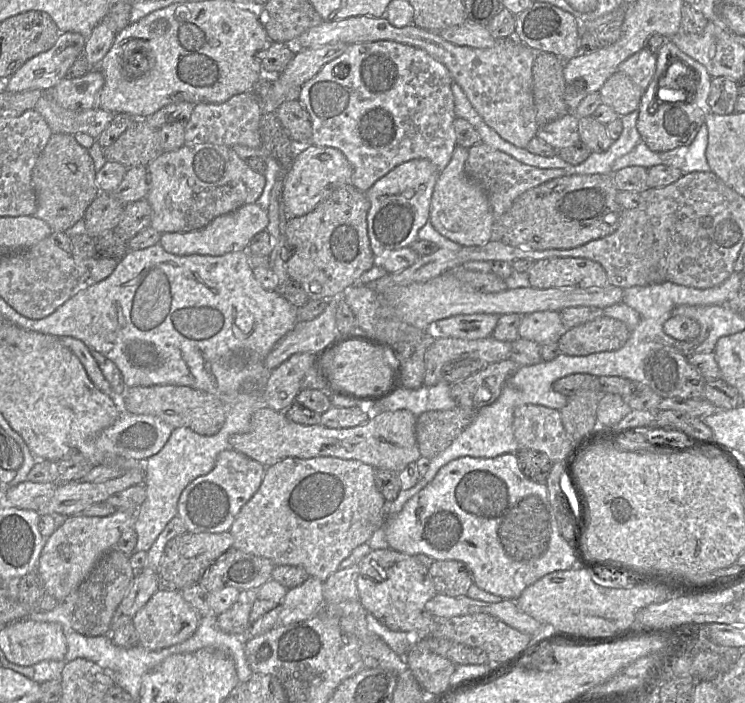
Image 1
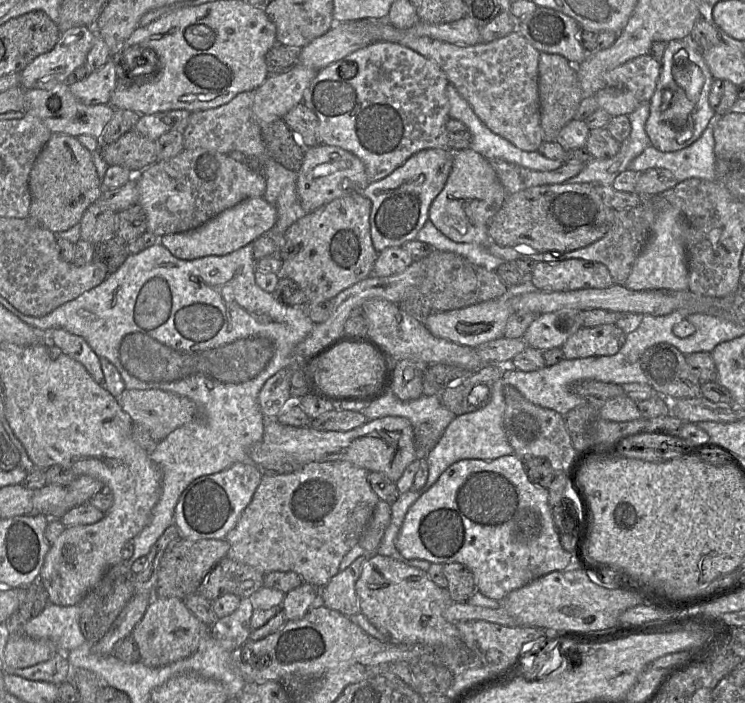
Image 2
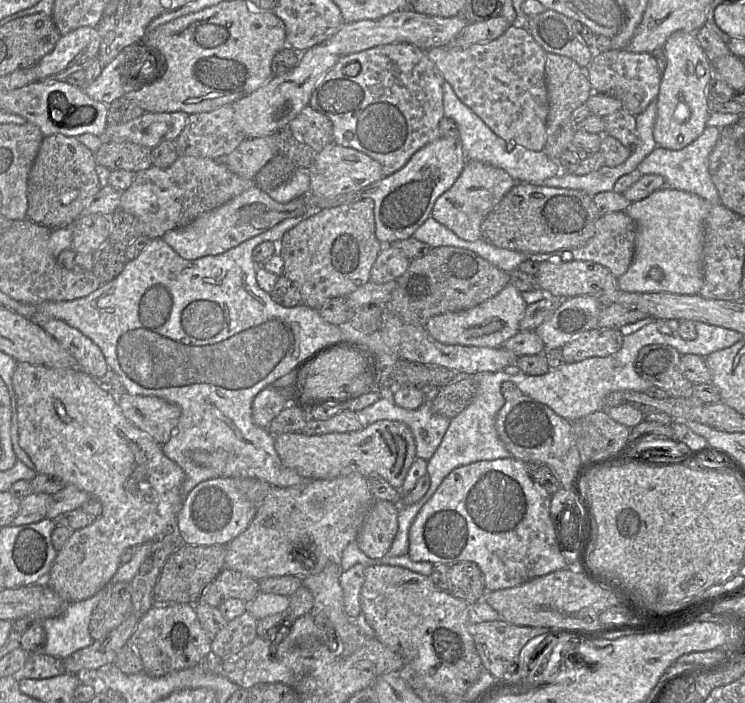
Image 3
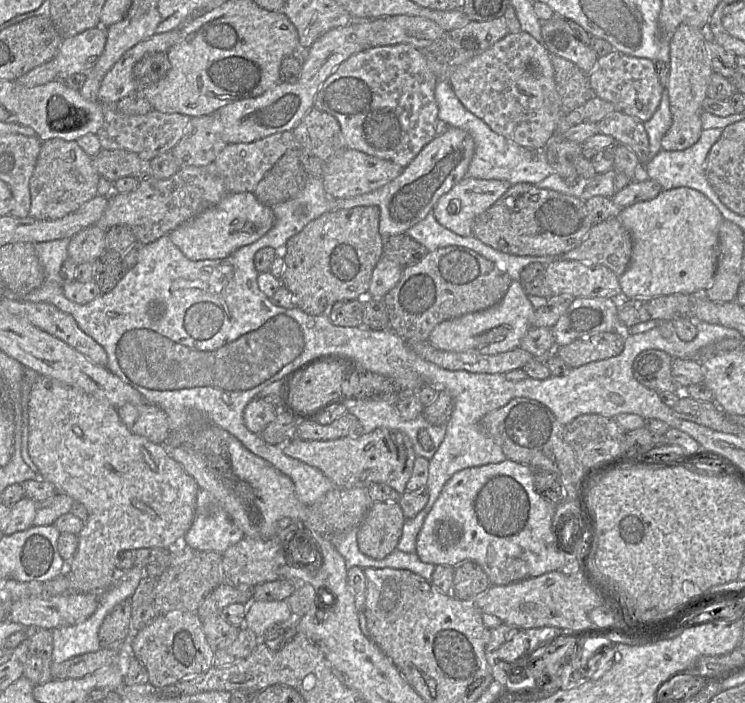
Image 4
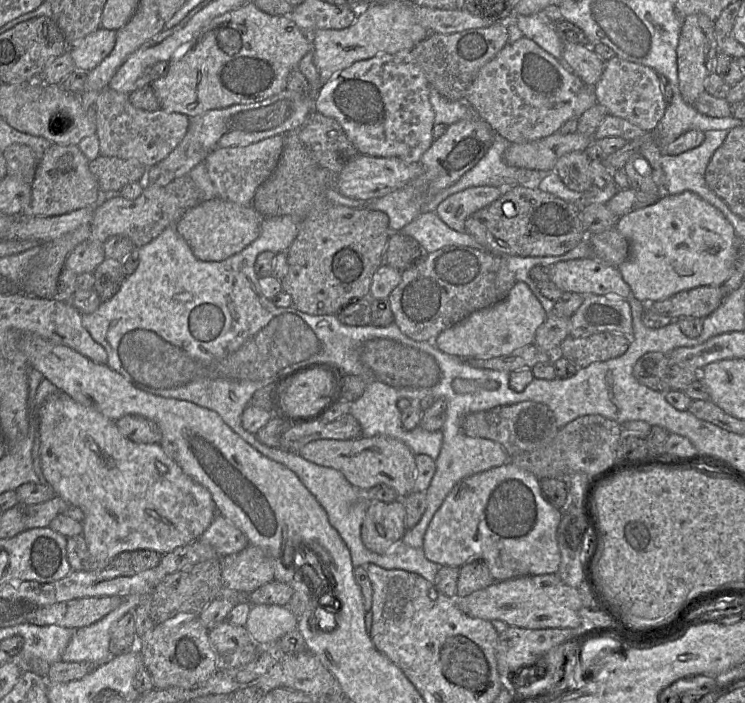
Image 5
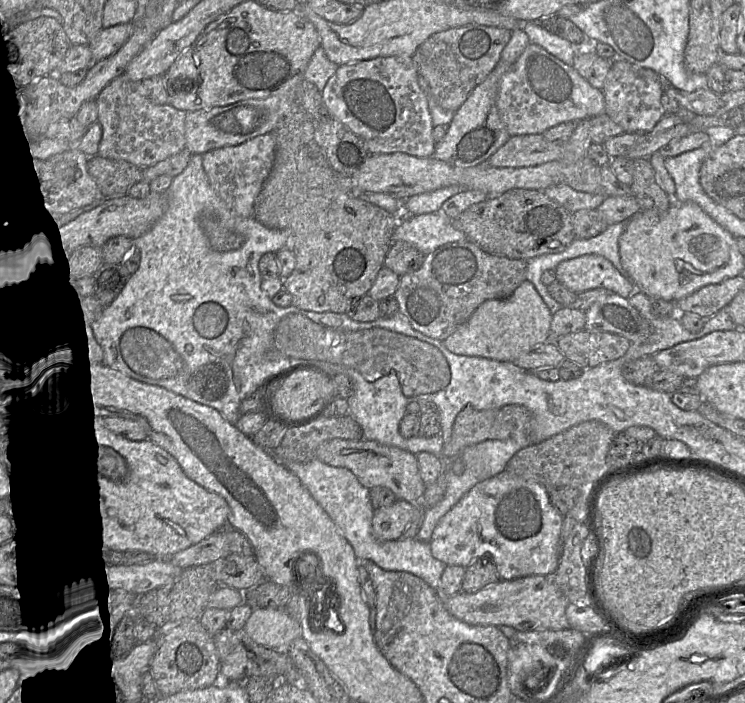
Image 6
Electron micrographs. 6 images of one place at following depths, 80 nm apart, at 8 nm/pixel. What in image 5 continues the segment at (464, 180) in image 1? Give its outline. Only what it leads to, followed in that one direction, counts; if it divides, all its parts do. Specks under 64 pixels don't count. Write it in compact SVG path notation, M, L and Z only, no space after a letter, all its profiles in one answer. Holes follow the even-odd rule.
M496 186L466 188L444 199L435 212L448 227L464 233L466 219L472 213L498 199L504 189Z

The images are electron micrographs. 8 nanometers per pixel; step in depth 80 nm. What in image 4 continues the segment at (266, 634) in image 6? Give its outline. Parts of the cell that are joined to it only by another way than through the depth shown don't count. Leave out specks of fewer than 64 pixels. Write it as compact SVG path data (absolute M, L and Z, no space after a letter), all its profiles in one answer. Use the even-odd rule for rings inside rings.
M253 600L247 609L243 626L262 639L270 627L279 623L292 622L293 619L287 601Z

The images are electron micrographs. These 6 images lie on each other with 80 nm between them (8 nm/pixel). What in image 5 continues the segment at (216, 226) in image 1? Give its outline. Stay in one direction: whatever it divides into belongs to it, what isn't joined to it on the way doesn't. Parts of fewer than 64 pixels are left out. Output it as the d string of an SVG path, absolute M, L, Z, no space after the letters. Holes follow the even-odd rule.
M217 197L189 209L176 223L177 232L187 241L194 256L206 262L222 261L242 251L260 234L263 217L252 204L240 205Z

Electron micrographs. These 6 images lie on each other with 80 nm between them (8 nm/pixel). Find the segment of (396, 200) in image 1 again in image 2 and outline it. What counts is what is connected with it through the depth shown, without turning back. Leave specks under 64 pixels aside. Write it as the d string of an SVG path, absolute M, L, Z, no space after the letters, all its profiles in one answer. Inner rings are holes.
M430 148L413 154L387 177L368 184L361 193L372 202L370 234L377 252L401 247L416 239L418 231L429 220L432 201L442 191L453 164L453 151Z

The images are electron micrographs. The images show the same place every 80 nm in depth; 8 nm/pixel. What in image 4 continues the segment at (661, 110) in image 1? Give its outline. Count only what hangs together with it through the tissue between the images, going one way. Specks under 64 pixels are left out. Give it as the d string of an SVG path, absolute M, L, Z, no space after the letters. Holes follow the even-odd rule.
M681 24L673 33L670 45L669 79L667 93L669 96L672 123L661 140L665 151L681 151L694 145L703 131L700 119L704 111L702 104L707 97L707 87L714 70L707 48L708 33L686 24Z

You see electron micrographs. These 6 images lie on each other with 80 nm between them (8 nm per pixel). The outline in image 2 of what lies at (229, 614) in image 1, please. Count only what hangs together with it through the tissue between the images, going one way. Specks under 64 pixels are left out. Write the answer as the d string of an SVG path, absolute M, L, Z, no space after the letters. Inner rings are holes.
M241 598L233 613L218 619L210 628L211 634L228 651L241 649L249 640L253 610L250 598Z

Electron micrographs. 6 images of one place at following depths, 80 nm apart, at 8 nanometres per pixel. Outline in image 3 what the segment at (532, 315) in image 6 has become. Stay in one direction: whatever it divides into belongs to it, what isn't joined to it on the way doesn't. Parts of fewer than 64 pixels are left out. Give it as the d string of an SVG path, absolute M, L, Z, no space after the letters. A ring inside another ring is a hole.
M508 283L500 293L473 308L431 317L424 328L432 338L442 344L501 348L505 341L520 331L519 323L527 305L521 292Z

